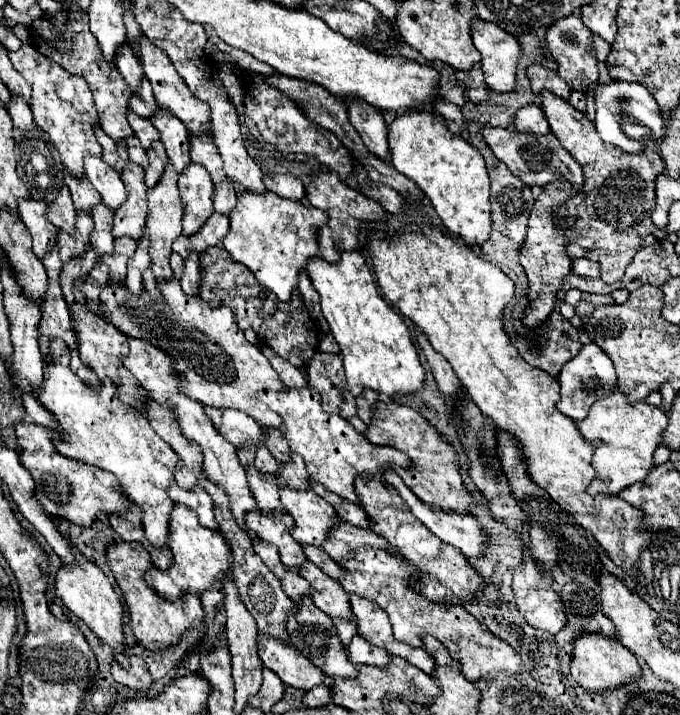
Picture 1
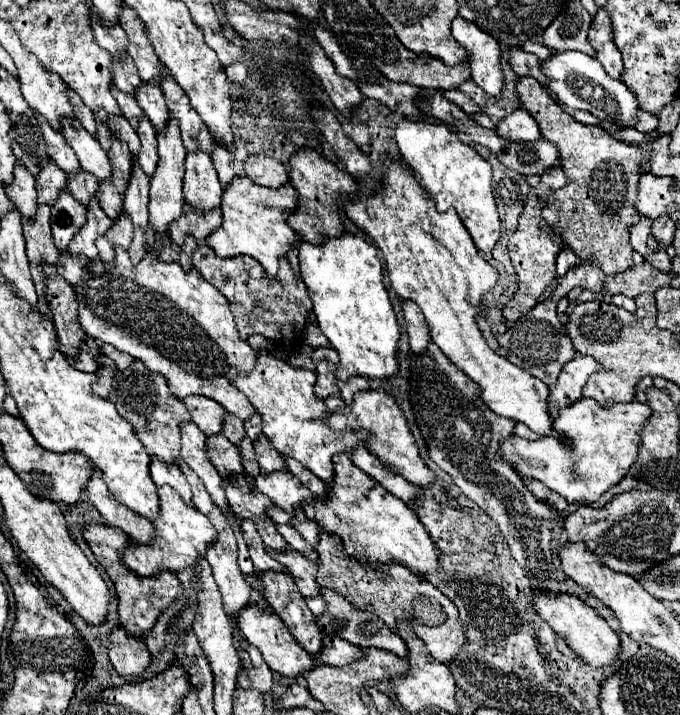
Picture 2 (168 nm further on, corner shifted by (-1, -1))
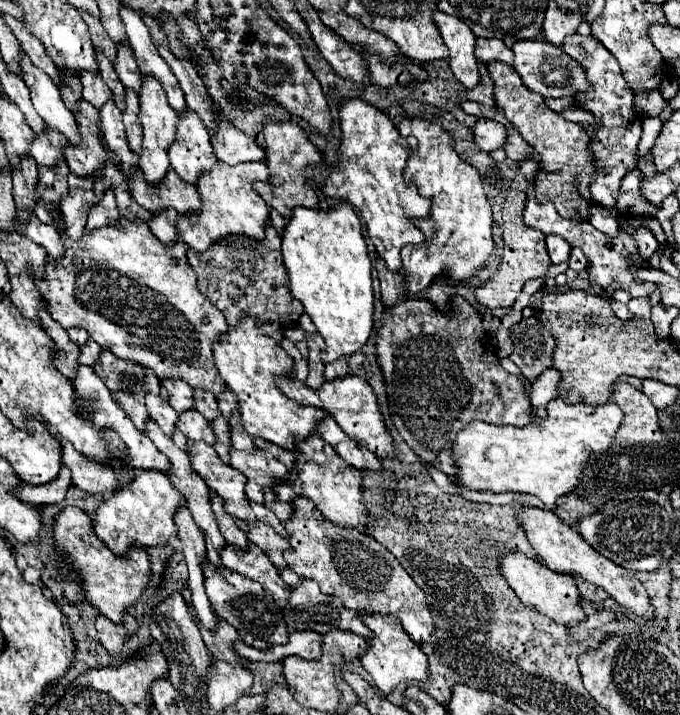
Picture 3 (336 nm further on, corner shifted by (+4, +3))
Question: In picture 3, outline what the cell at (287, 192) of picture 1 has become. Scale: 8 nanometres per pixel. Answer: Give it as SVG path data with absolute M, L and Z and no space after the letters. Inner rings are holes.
M215 110L217 128L211 136L211 144L215 156L225 164L241 164L241 162L263 162L265 152L255 144L255 140L243 134L237 126L233 126L221 110Z

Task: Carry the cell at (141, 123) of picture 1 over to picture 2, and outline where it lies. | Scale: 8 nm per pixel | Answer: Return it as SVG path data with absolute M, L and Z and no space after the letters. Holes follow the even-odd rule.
M112 86L112 96L116 98L116 102L120 104L120 110L122 114L126 116L126 120L132 124L132 128L136 130L138 124L140 124L140 116L142 116L142 108L136 104L136 98L128 96L128 94L122 94L116 86Z

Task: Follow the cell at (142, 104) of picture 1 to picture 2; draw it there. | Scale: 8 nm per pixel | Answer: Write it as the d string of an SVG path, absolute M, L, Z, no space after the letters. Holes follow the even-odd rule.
M114 58L114 84L120 92L128 96L136 96L136 90L142 84L142 80L138 78L132 58L124 58L124 60Z

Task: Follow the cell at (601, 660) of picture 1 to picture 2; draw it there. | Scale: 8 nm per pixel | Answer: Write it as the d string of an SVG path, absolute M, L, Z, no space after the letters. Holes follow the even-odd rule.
M534 592L532 602L536 612L544 622L550 624L550 628L568 642L568 646L574 650L580 662L592 666L592 668L604 668L612 662L618 660L620 656L620 638L612 630L612 626L600 618L588 604L578 600L576 596L570 594L558 594L558 596L548 596L544 592Z

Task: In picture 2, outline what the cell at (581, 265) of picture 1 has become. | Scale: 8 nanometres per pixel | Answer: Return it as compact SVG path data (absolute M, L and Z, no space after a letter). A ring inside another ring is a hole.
M564 248L558 258L556 258L556 270L558 270L558 276L564 276L564 272L568 272L568 268L574 268L576 264L580 264L580 258L574 256L568 248Z

